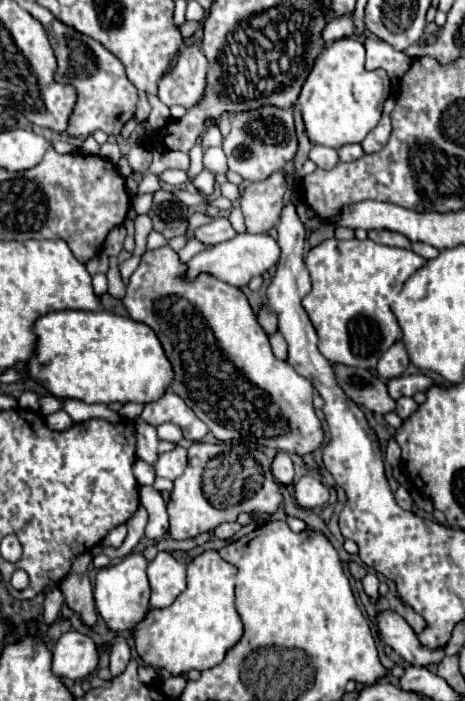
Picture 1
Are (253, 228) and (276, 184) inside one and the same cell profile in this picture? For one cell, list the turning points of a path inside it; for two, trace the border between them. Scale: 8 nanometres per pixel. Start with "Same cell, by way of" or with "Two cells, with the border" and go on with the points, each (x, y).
Same cell, by way of (265, 206)

